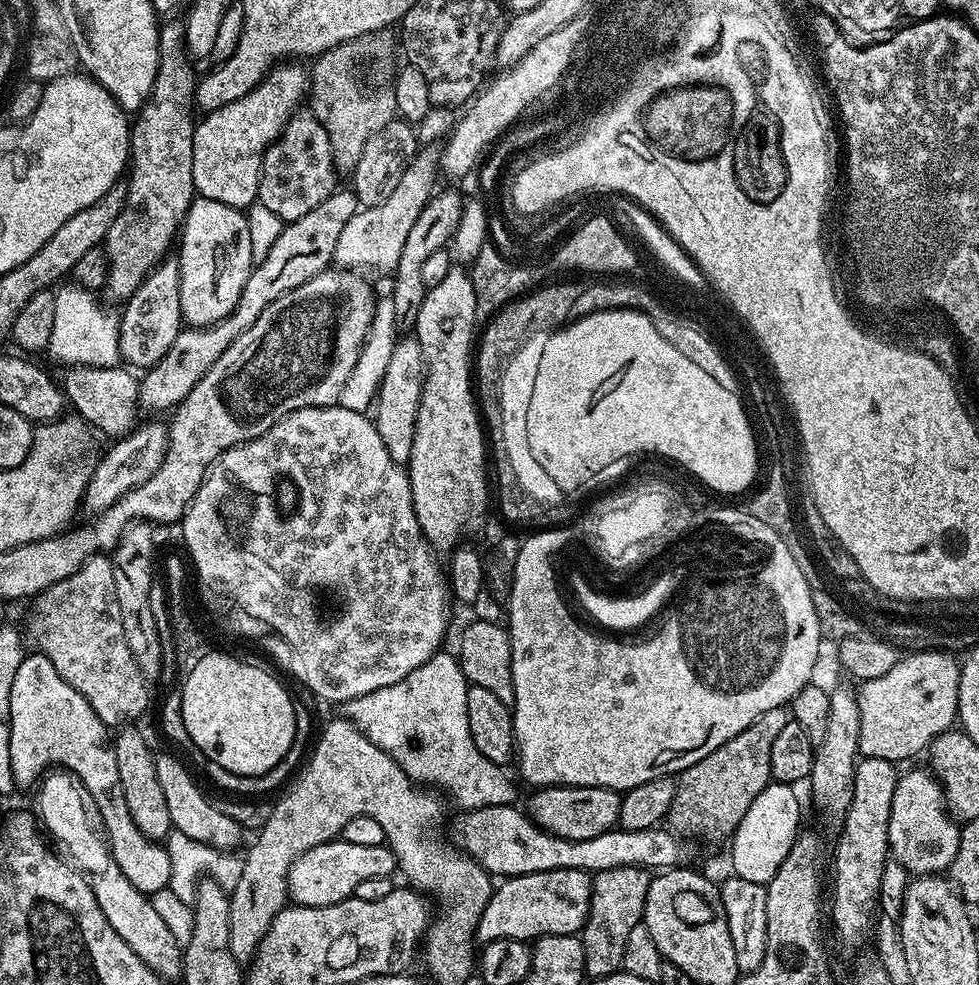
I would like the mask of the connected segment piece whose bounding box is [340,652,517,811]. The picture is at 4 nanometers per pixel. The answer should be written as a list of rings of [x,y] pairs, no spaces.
[[[439,652],[401,682],[350,699],[340,710],[364,736],[390,754],[413,783],[443,788],[465,811],[508,805],[517,798],[507,771],[483,757],[470,735],[466,707],[469,687],[457,657]]]

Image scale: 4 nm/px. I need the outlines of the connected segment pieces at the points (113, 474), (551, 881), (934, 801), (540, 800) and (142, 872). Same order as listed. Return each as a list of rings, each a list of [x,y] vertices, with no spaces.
[[[162,423],[144,424],[132,429],[126,436],[121,436],[116,444],[100,461],[96,468],[91,469],[88,478],[88,487],[84,489],[82,501],[85,509],[89,508],[92,514],[105,512],[114,502],[118,502],[129,492],[134,490],[142,482],[146,482],[162,466],[164,456],[168,452],[168,430]]]
[[[567,868],[566,870],[546,870],[534,874],[522,874],[501,879],[495,885],[490,902],[486,902],[486,910],[482,910],[482,918],[476,927],[476,939],[481,945],[494,942],[498,938],[514,938],[525,942],[535,942],[542,936],[554,934],[577,935],[587,921],[590,910],[593,877],[582,870]]]
[[[916,768],[899,777],[894,790],[894,802],[890,802],[890,830],[888,831],[888,850],[891,859],[902,862],[913,877],[934,876],[949,871],[958,854],[961,825],[950,815],[946,807],[946,797],[940,781],[931,771]]]
[[[554,784],[551,788],[536,788],[533,793],[532,801],[526,805],[532,821],[538,827],[554,833],[555,836],[561,836],[567,840],[598,838],[598,834],[606,834],[619,825],[622,796],[615,788]]]
[[[39,654],[25,655],[22,666],[18,666],[18,674],[14,674],[14,686],[10,690],[10,714],[6,723],[10,730],[10,770],[13,785],[17,789],[28,788],[55,768],[71,772],[83,784],[94,808],[96,803],[96,808],[100,811],[99,823],[102,825],[103,835],[107,839],[114,862],[118,862],[118,866],[122,868],[122,874],[126,874],[130,883],[138,886],[138,890],[145,894],[168,887],[170,854],[163,843],[145,838],[138,826],[134,826],[134,818],[130,818],[126,798],[122,795],[122,782],[118,782],[118,762],[112,753],[109,729],[98,718],[98,714],[94,714],[90,702],[86,702],[86,698],[82,698],[82,694],[78,694],[78,690],[74,690],[74,686],[70,686],[70,682],[66,682],[66,678],[58,674],[58,670],[54,670],[54,662],[50,662],[50,658]]]

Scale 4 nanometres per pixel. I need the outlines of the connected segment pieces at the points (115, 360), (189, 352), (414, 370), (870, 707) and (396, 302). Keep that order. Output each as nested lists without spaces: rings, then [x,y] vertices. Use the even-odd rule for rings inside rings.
[[[71,286],[64,288],[61,292],[55,293],[54,302],[54,330],[50,330],[50,342],[48,343],[47,355],[52,355],[54,359],[61,360],[64,366],[91,366],[93,368],[114,368],[121,363],[120,347],[118,338],[120,337],[120,317],[114,311],[107,312],[98,301],[96,296],[86,288]]]
[[[337,190],[330,194],[330,198],[326,198],[326,202],[314,206],[310,214],[302,214],[302,218],[285,223],[282,234],[278,234],[278,242],[270,246],[270,254],[266,254],[266,258],[262,258],[262,262],[255,265],[246,278],[246,286],[242,286],[242,298],[238,298],[238,306],[234,306],[232,313],[206,328],[185,327],[178,338],[174,338],[174,346],[166,350],[164,357],[139,377],[139,407],[143,411],[145,408],[148,412],[167,413],[181,404],[186,394],[198,386],[206,370],[210,370],[210,366],[222,358],[230,342],[254,326],[258,314],[262,314],[270,302],[282,298],[282,294],[290,294],[290,290],[302,286],[302,282],[310,282],[310,278],[330,267],[334,246],[338,246],[338,234],[342,234],[346,222],[354,218],[356,211],[358,205],[355,192]]]
[[[414,338],[397,339],[394,354],[390,354],[390,366],[386,366],[386,378],[382,378],[380,393],[376,396],[374,423],[382,442],[386,442],[386,450],[390,450],[390,458],[402,465],[407,465],[410,450],[414,446],[414,430],[418,422],[418,406],[422,402],[425,371],[420,343]]]
[[[912,650],[901,655],[898,662],[886,674],[863,681],[856,688],[860,726],[860,756],[882,758],[893,762],[908,760],[920,751],[927,749],[933,740],[949,731],[957,723],[958,682],[960,681],[961,661],[951,651]]]
[[[437,191],[429,200],[428,205],[418,214],[418,222],[410,230],[406,238],[406,246],[402,246],[402,258],[398,258],[398,266],[394,273],[396,281],[392,284],[390,299],[394,306],[394,314],[408,326],[415,325],[418,310],[422,310],[424,293],[426,291],[422,282],[422,262],[434,254],[434,250],[445,247],[449,243],[450,237],[456,231],[458,222],[462,218],[465,197],[459,196],[456,192]]]

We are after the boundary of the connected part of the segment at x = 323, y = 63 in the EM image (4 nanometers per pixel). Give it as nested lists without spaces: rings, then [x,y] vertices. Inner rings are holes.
[[[383,28],[370,34],[362,34],[350,42],[342,42],[310,64],[310,95],[306,104],[314,118],[322,122],[326,138],[330,138],[330,150],[334,154],[337,173],[351,174],[362,158],[362,149],[382,126],[397,119],[396,99],[391,86],[380,88],[377,92],[367,92],[360,83],[364,76],[378,84],[386,77],[398,56],[398,36],[392,28]]]

